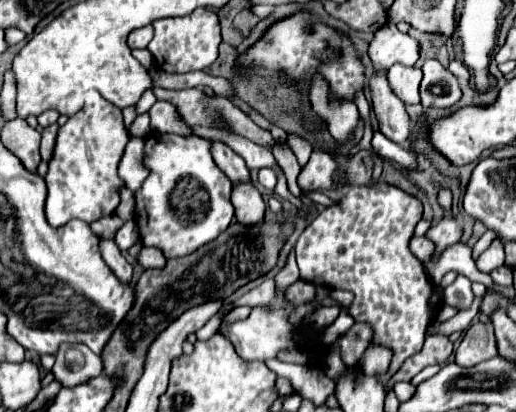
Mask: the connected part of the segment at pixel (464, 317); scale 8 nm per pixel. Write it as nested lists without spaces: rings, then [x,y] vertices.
[[[475,297],[472,303],[472,307],[465,310],[459,310],[459,313],[451,319],[440,322],[437,318],[428,326],[426,330],[426,336],[442,333],[447,336],[451,335],[456,331],[466,331],[470,326],[472,319],[477,315],[481,307],[482,298]]]

